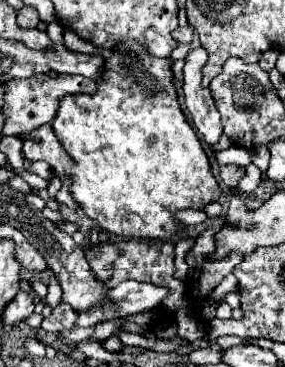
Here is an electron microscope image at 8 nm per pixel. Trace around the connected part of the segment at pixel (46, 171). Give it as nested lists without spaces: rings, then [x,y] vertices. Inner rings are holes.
[[[35,161],[35,163],[31,165],[31,171],[37,173],[39,177],[43,177],[47,183],[51,183],[51,179],[53,179],[53,171],[51,171],[51,167],[49,167],[45,161]]]

